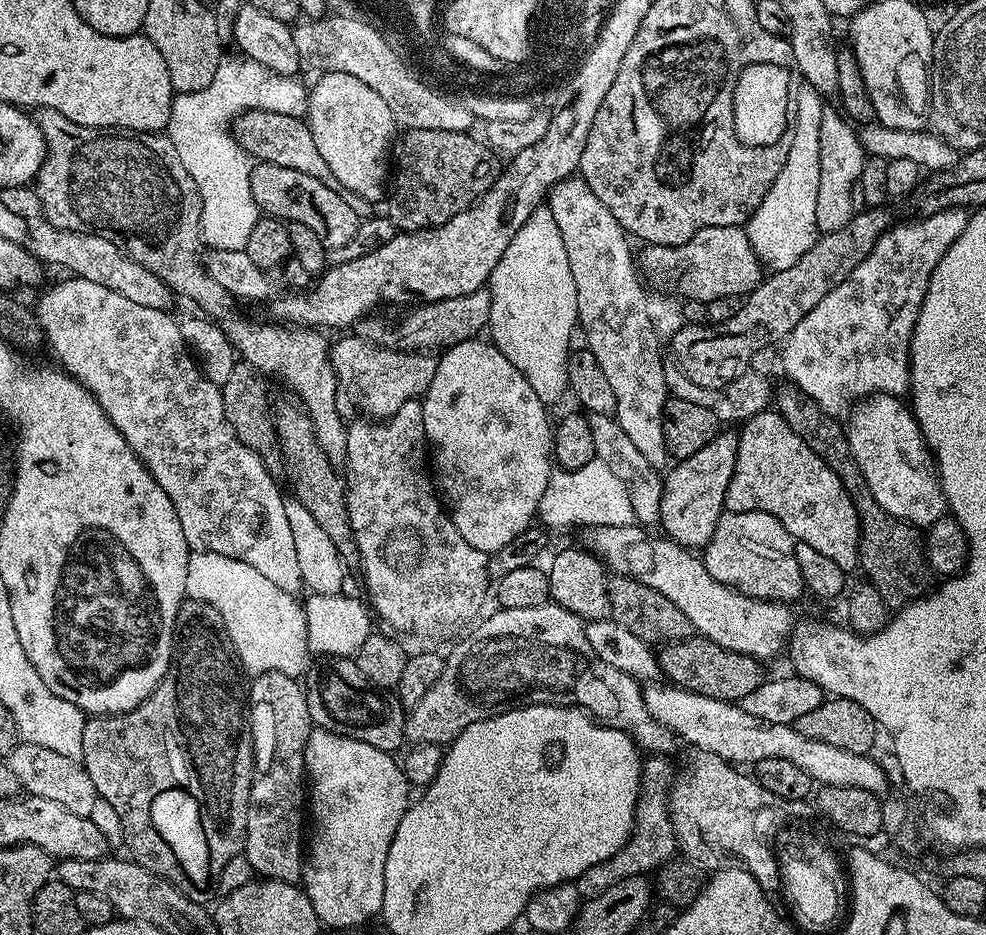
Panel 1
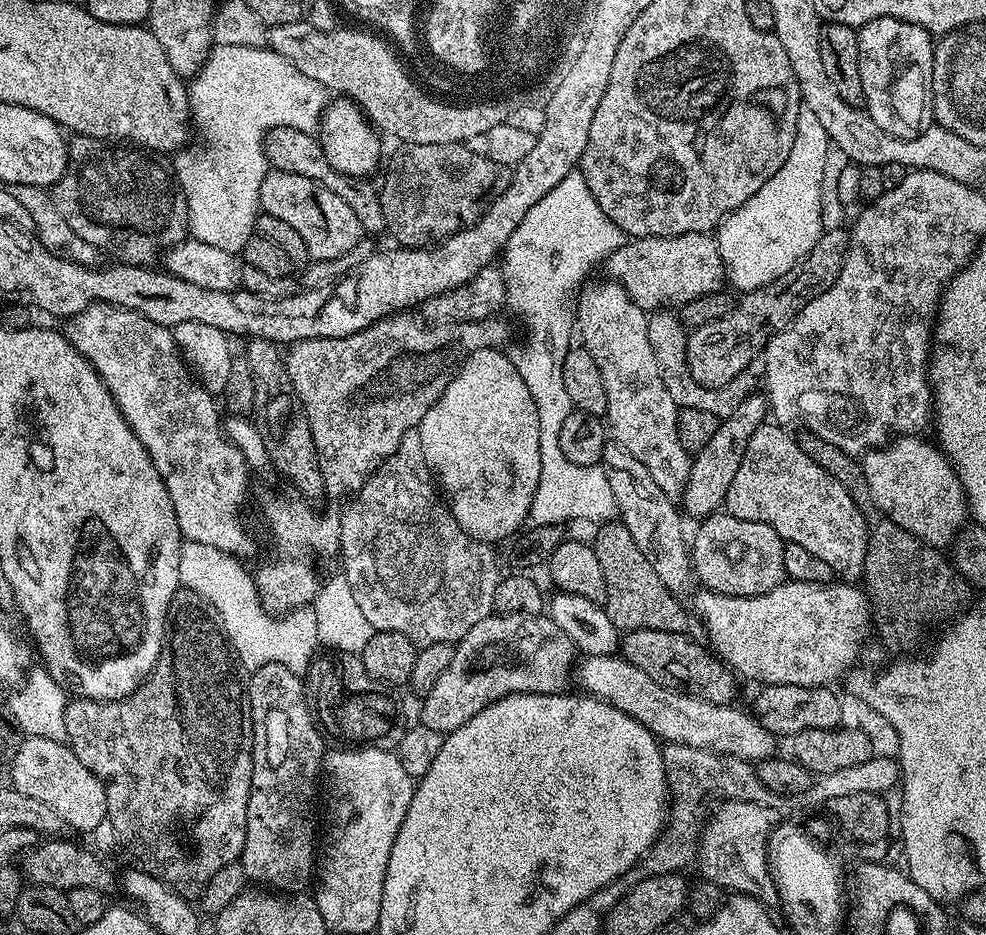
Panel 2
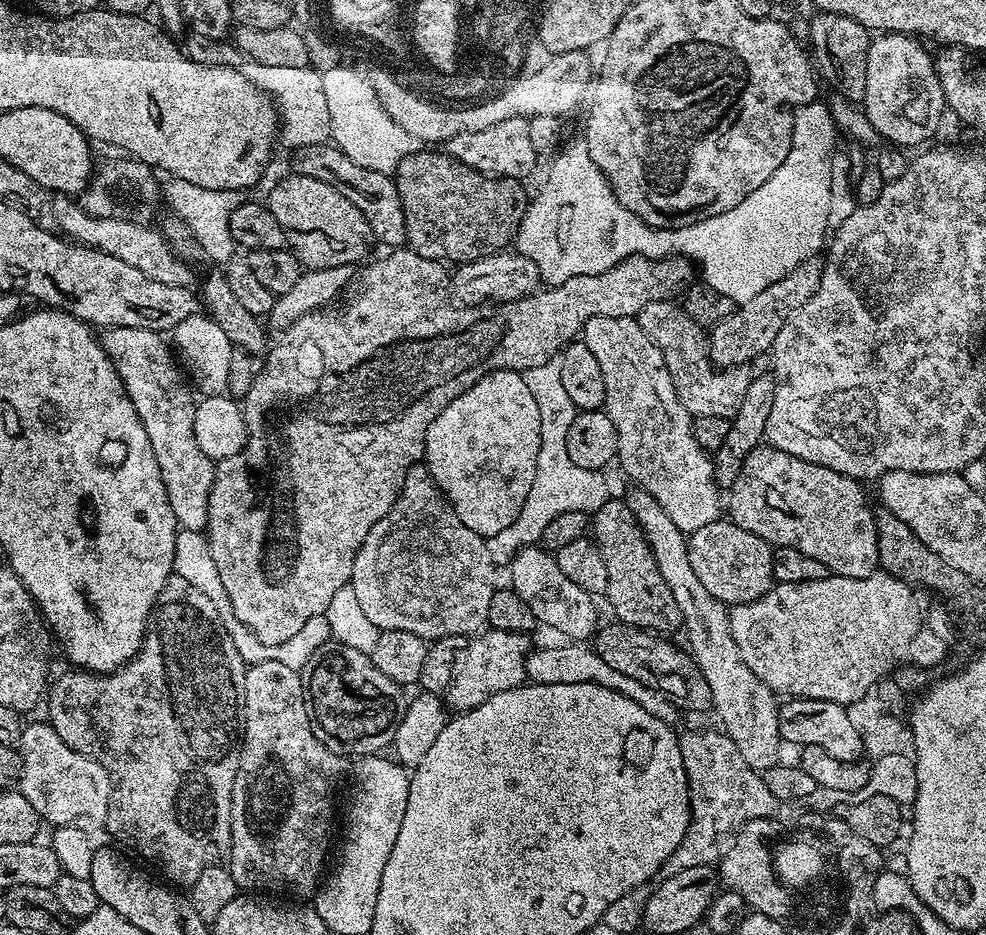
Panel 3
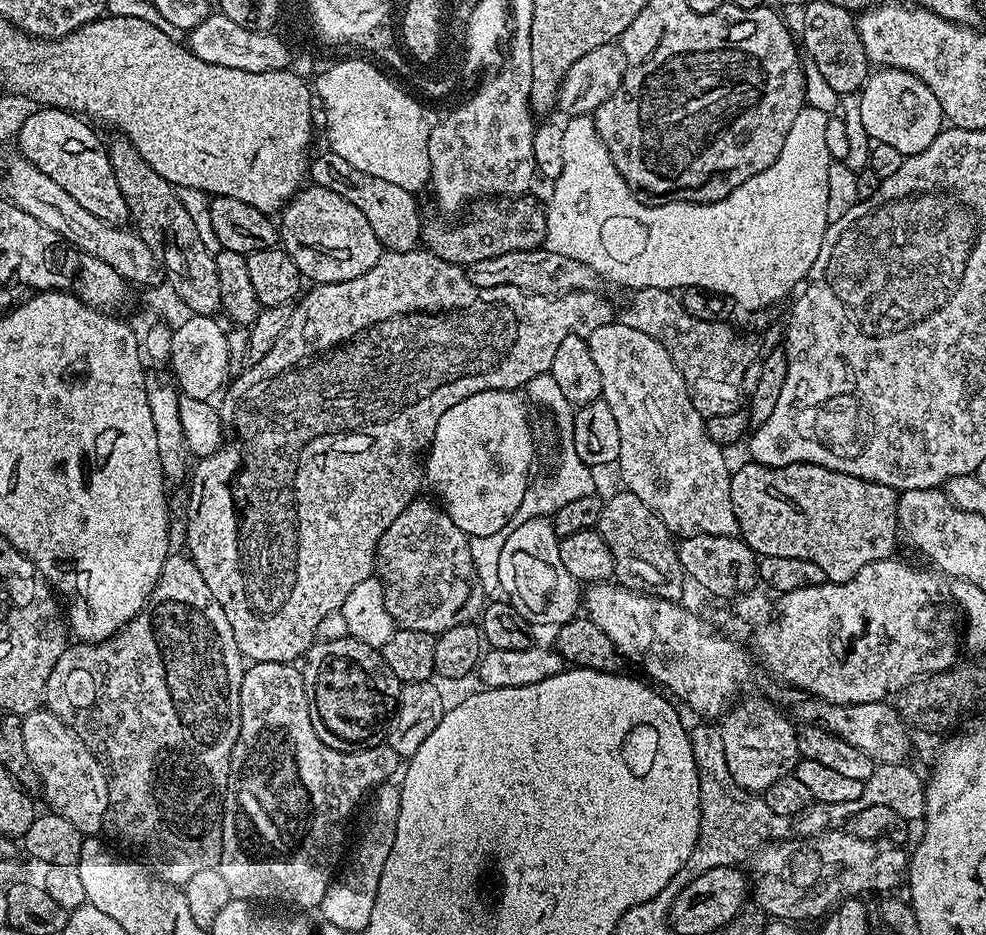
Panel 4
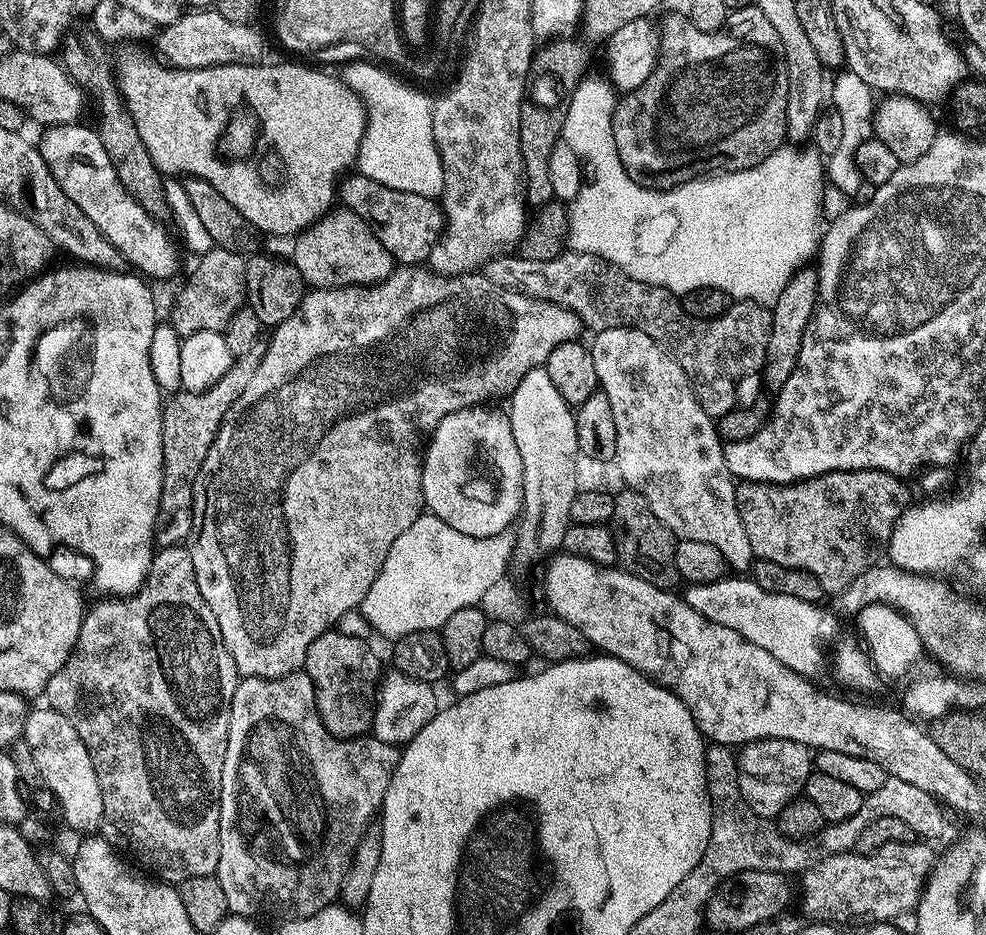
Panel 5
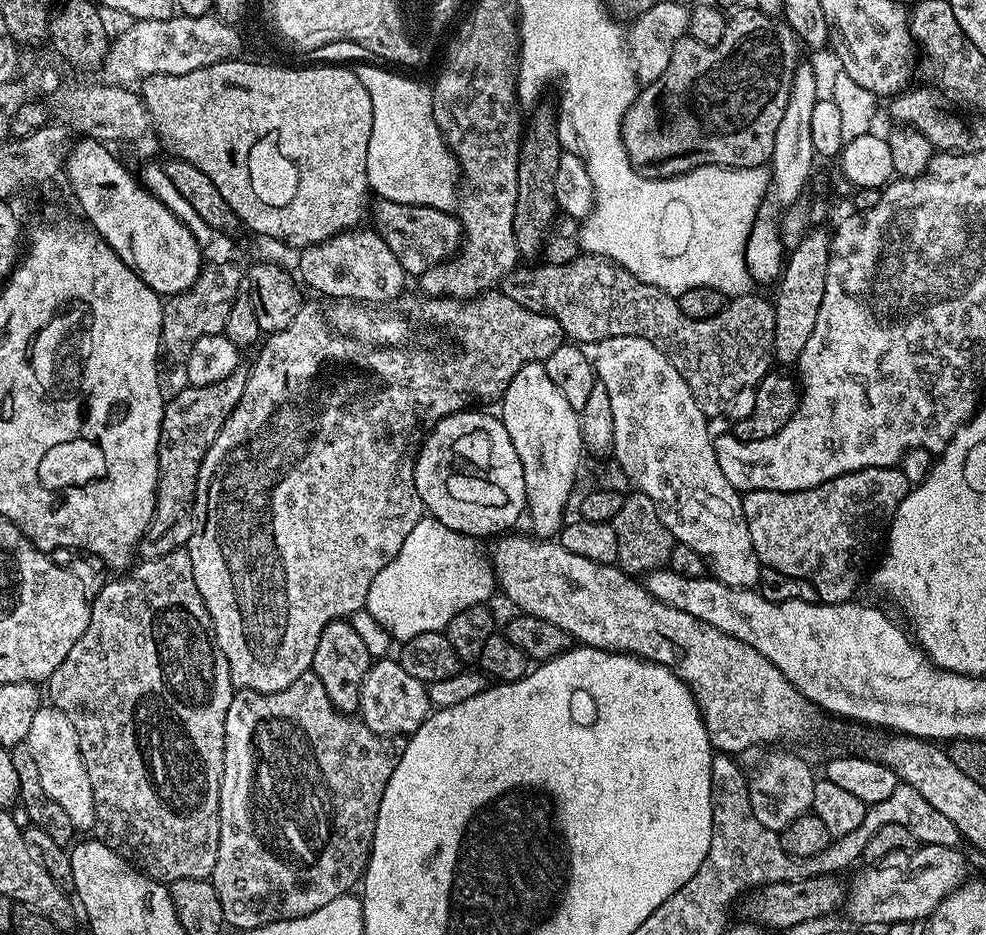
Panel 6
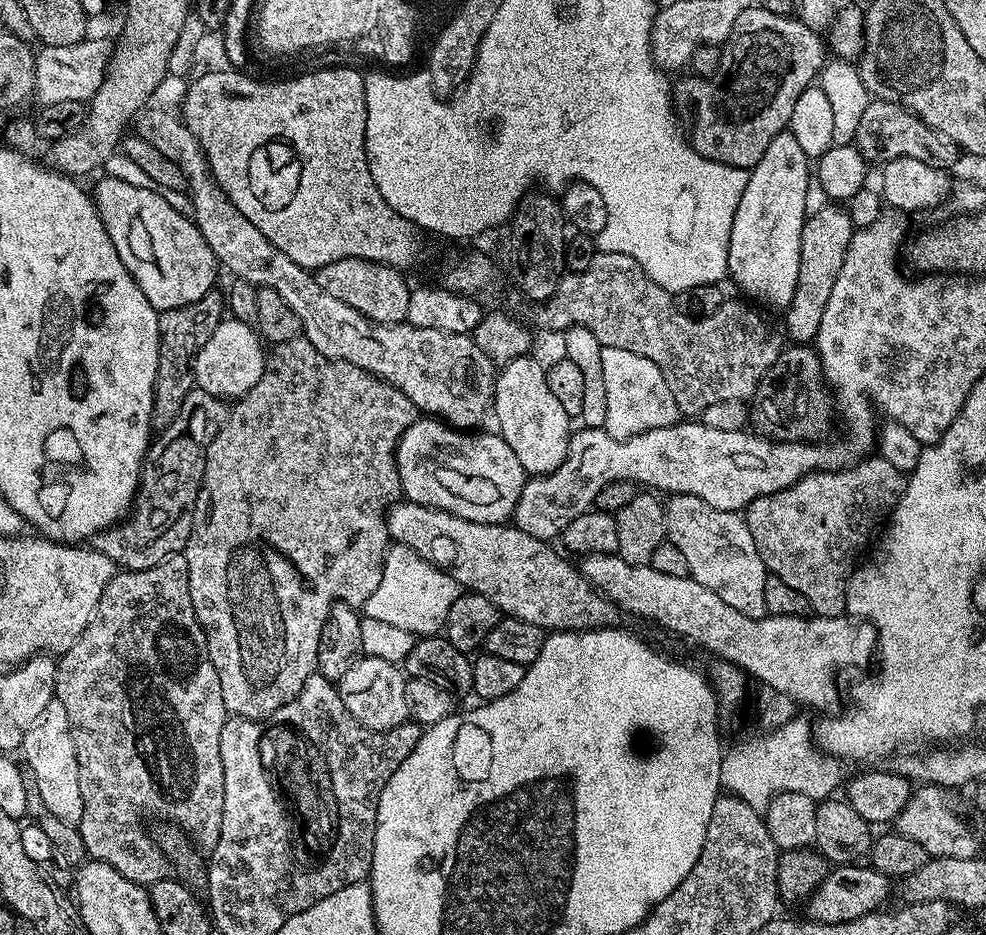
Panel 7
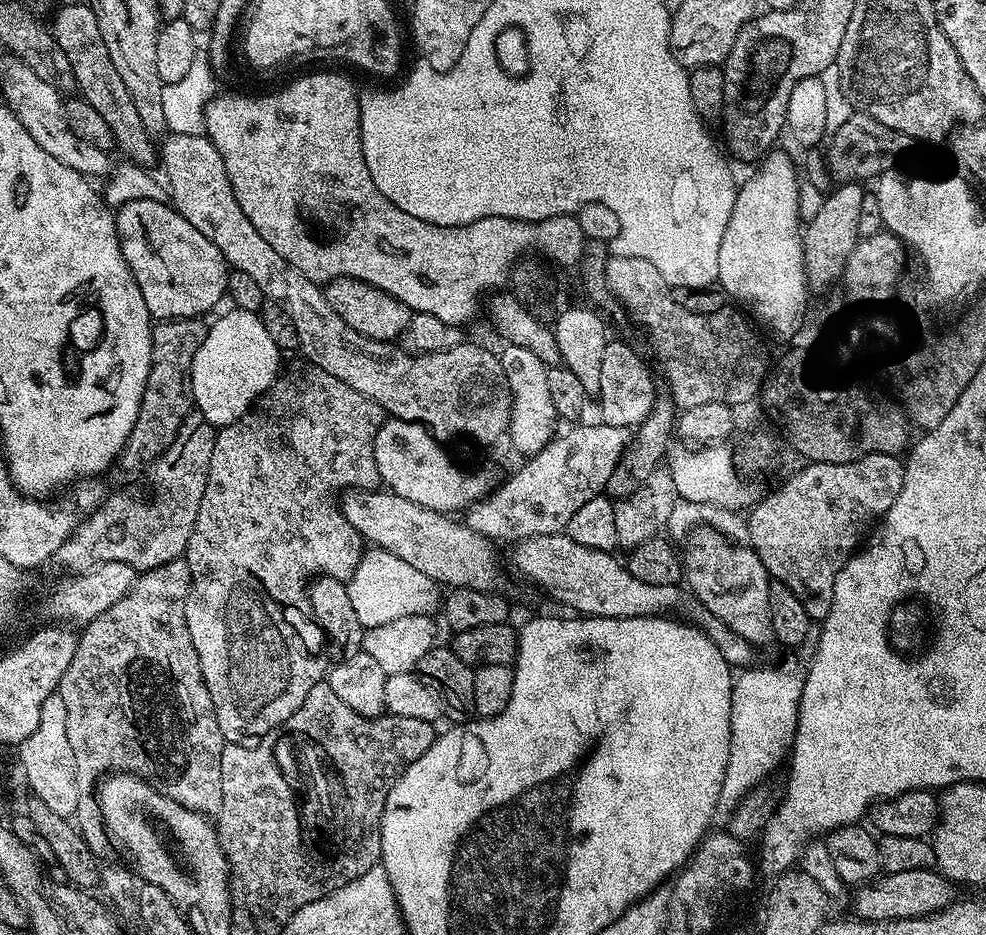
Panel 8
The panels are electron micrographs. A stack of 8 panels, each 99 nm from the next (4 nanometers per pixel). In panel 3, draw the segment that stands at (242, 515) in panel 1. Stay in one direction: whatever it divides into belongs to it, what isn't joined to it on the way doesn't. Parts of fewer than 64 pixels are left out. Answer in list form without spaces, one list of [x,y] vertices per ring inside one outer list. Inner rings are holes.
[[[122,326],[103,329],[102,343],[126,386],[130,402],[134,402],[134,410],[138,410],[138,418],[142,418],[142,426],[146,426],[146,434],[150,437],[150,446],[154,446],[154,458],[158,458],[158,470],[162,470],[162,482],[166,486],[166,494],[170,498],[177,525],[186,530],[204,532],[208,526],[208,495],[214,482],[216,464],[199,449],[198,442],[195,441],[194,418],[197,401],[192,400],[193,389],[174,359],[169,341],[154,330]]]

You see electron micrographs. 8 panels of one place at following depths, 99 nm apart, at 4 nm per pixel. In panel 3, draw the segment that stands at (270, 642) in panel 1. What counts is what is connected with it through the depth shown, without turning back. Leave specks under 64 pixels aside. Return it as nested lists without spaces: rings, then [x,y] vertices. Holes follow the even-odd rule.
[[[180,528],[177,531],[174,538],[172,570],[175,575],[186,578],[186,582],[190,582],[190,586],[202,590],[202,594],[206,594],[206,598],[210,598],[210,602],[214,602],[214,610],[218,610],[230,638],[234,638],[234,646],[238,646],[238,654],[244,660],[245,665],[257,664],[263,660],[277,660],[282,662],[282,666],[303,670],[306,662],[310,662],[310,654],[314,654],[314,650],[329,643],[332,632],[328,625],[327,615],[310,618],[310,622],[306,622],[306,626],[302,626],[302,630],[298,630],[298,634],[294,634],[294,638],[286,638],[286,642],[281,644],[263,644],[252,631],[246,626],[242,626],[242,622],[238,622],[238,618],[230,606],[230,598],[222,586],[222,578],[218,576],[218,566],[214,564],[214,558],[210,554],[208,537],[204,532],[195,532],[185,528]]]

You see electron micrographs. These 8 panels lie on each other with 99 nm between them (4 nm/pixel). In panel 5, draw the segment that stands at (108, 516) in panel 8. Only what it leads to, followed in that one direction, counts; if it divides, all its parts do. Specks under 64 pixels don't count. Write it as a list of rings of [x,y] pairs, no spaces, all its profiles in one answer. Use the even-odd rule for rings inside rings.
[[[261,338],[246,350],[246,354],[233,359],[230,370],[214,382],[205,392],[177,391],[172,401],[164,404],[162,414],[162,494],[158,502],[156,515],[155,543],[160,548],[174,548],[183,545],[192,535],[194,522],[194,493],[196,493],[196,479],[202,470],[202,462],[206,462],[206,454],[222,426],[222,418],[226,418],[226,410],[234,406],[242,390],[250,383],[254,370],[258,370],[258,362],[268,349],[268,340]]]

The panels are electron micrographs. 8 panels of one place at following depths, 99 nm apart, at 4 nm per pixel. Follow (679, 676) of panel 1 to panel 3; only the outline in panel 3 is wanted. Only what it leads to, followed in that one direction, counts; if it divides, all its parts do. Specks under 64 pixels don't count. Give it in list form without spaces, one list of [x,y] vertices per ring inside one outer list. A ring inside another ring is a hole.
[[[611,622],[597,627],[594,633],[594,647],[598,658],[606,662],[618,674],[634,678],[647,688],[657,688],[659,692],[676,705],[677,709],[688,712],[712,712],[712,695],[706,678],[700,673],[691,655],[683,647],[675,648],[671,639],[661,638],[643,628],[632,628],[629,624]]]

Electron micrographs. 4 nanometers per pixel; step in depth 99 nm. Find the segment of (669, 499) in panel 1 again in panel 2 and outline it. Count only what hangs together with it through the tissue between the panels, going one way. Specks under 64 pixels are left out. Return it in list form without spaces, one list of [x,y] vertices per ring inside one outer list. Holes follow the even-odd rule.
[[[757,390],[734,409],[734,414],[721,419],[714,438],[710,438],[707,446],[702,446],[702,450],[692,456],[690,478],[682,497],[682,508],[687,515],[689,512],[695,518],[703,518],[719,513],[724,508],[724,499],[734,482],[734,474],[738,474],[738,466],[742,466],[742,454],[746,454],[746,446],[754,430],[758,430],[758,426],[762,426],[769,416],[767,395]]]

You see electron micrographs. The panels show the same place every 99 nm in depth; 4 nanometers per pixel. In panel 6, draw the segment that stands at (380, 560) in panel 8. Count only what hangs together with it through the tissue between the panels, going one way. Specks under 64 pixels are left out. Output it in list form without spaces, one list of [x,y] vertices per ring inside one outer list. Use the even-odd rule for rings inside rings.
[[[425,516],[406,536],[395,558],[388,562],[371,582],[365,611],[374,615],[375,620],[398,642],[417,637],[418,634],[447,629],[455,613],[461,613],[470,606],[485,604],[490,600],[492,592],[495,593],[496,583],[491,563],[477,544],[479,543],[473,537],[450,530],[437,519]]]

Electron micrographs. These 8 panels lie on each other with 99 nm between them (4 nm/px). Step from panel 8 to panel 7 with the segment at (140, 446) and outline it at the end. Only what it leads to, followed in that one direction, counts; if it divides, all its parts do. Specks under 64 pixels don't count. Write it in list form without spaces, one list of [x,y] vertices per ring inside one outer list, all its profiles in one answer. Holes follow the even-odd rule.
[[[213,290],[189,306],[160,313],[158,374],[152,395],[153,429],[163,430],[166,426],[170,426],[170,422],[174,422],[174,414],[178,414],[178,410],[182,410],[182,402],[186,398],[186,394],[190,394],[194,387],[192,365],[196,359],[196,352],[206,342],[206,338],[210,338],[210,334],[214,334],[214,330],[224,319],[225,312],[226,300],[223,293]]]

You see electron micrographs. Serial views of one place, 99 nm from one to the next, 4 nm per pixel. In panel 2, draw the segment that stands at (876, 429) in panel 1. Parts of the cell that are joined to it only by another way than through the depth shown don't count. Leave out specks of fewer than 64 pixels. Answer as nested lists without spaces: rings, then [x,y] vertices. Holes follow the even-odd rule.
[[[900,434],[884,447],[864,453],[864,473],[866,482],[870,482],[870,494],[874,502],[895,524],[902,526],[902,530],[910,530],[910,534],[917,536],[923,544],[944,550],[956,539],[969,519],[968,499],[964,497],[964,487],[956,477],[956,471],[952,469],[947,456],[935,443],[927,444],[920,439],[924,438],[916,434]]]

